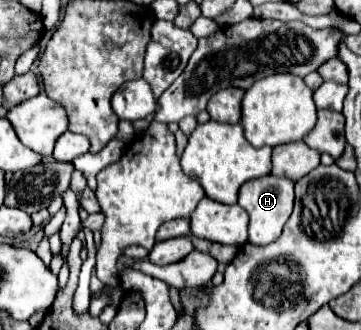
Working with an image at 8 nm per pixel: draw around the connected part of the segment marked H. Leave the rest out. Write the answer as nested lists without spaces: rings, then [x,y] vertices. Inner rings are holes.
[[[273,174],[249,180],[241,186],[239,206],[243,210],[247,210],[247,214],[249,214],[249,242],[251,244],[265,246],[281,236],[283,226],[293,212],[293,200],[295,200],[293,188],[295,188],[295,184],[289,178],[277,178]]]

